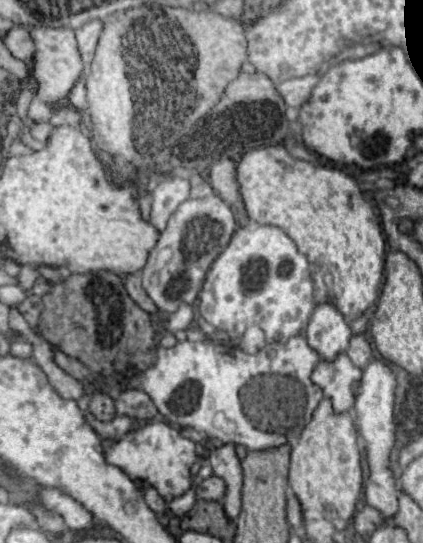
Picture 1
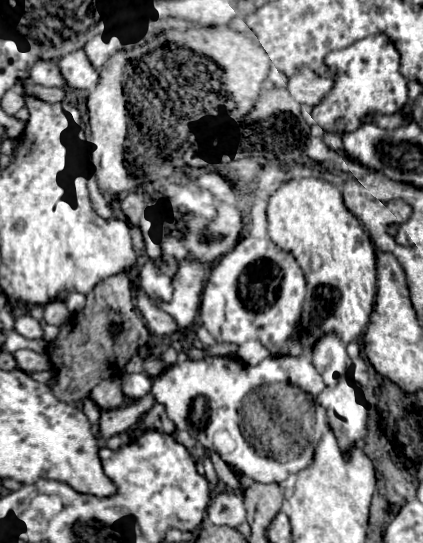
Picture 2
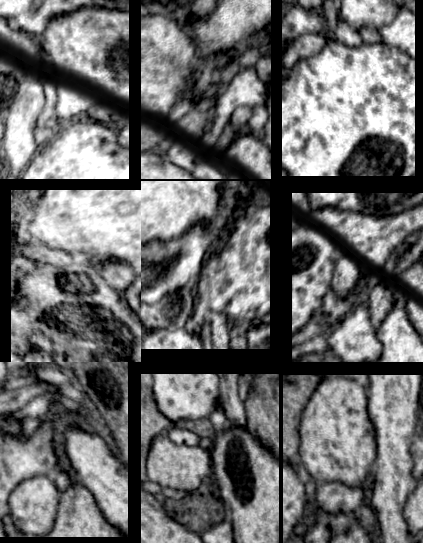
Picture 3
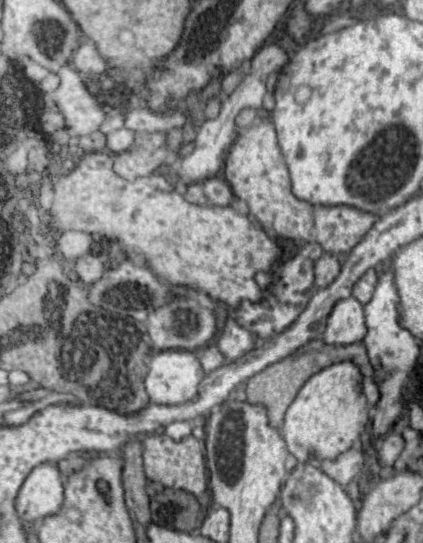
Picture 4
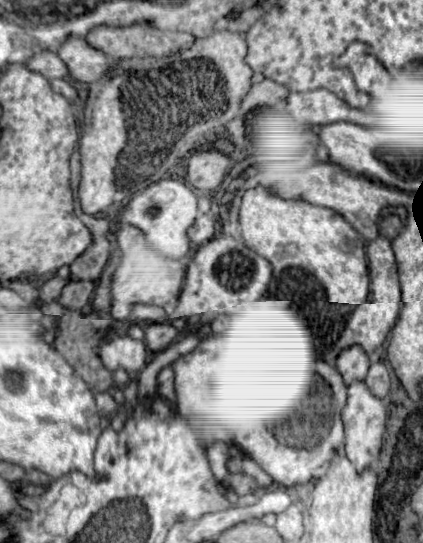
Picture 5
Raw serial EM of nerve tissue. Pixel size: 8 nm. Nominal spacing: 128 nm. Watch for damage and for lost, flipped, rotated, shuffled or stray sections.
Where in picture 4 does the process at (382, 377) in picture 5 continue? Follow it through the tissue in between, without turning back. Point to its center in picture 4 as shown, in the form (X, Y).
(364, 288)

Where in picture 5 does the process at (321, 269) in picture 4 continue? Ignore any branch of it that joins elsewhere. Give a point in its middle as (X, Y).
(353, 364)

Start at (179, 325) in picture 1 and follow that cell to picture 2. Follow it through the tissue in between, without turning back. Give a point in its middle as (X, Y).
(188, 287)

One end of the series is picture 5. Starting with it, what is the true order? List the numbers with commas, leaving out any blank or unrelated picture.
5, 2, 1, 3, 4

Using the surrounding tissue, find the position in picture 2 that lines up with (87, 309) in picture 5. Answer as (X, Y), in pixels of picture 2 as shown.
(115, 334)

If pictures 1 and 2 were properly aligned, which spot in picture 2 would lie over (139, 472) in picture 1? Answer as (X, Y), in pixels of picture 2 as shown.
(145, 487)

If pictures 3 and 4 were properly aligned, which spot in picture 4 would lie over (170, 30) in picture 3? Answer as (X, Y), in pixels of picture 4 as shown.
(196, 12)

